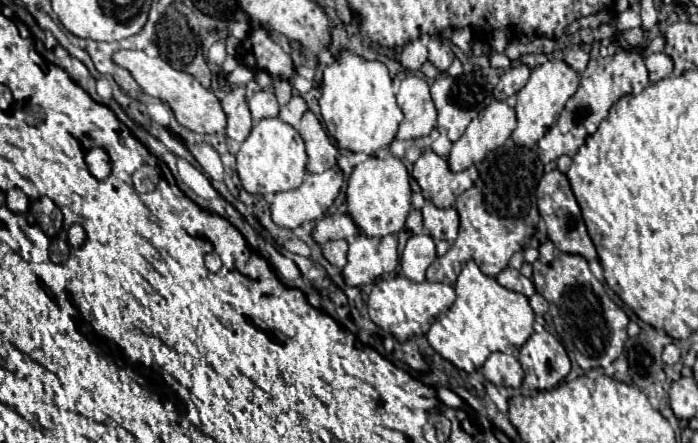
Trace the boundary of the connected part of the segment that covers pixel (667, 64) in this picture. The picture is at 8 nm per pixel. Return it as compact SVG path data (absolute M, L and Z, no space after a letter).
M651 52L647 58L645 58L645 66L649 70L649 80L651 82L657 82L661 80L663 76L667 76L669 72L673 72L673 62L669 56L665 56L663 52Z

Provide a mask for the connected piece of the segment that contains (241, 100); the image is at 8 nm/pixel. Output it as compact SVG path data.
M239 86L239 88L233 88L225 94L223 98L223 112L227 114L227 128L225 128L225 134L237 142L243 142L251 128L253 128L253 122L251 122L251 112L247 108L247 100L245 100L245 88Z

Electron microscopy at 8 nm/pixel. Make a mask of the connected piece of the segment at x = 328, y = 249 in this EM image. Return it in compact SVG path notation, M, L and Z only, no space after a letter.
M329 240L323 246L323 256L331 266L343 268L347 262L347 240Z

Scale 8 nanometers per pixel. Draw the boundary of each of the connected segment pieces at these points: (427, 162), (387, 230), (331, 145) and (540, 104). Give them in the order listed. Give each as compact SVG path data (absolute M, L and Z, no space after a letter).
M423 152L413 164L411 176L437 208L453 208L455 200L473 186L471 178L477 178L477 172L475 168L451 172L441 156L435 152Z
M369 156L369 160L357 164L347 184L347 210L365 236L383 238L387 234L397 234L411 210L411 186L405 164L395 156Z
M307 110L303 114L299 134L303 136L303 140L307 144L307 156L309 156L307 170L309 172L323 172L337 164L340 156L339 148L335 142L331 142L331 138L323 130L323 124L313 112Z
M545 60L531 70L527 84L517 92L517 128L513 130L513 140L517 144L535 144L545 136L551 124L559 118L565 102L579 88L579 74L565 60Z

